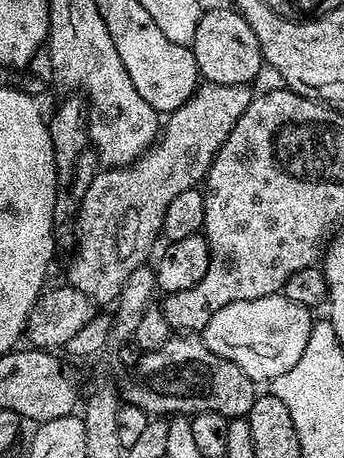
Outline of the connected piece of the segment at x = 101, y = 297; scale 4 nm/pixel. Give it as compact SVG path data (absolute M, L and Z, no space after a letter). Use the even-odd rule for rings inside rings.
M201 83L196 93L163 121L156 143L132 164L127 168L104 168L97 171L96 177L88 188L83 189L80 197L80 210L76 214L76 257L68 264L66 278L69 285L94 298L97 305L108 306L115 301L126 278L130 278L134 270L145 267L147 260L144 259L153 255L152 247L156 244L156 236L158 240L164 226L166 206L170 206L170 202L174 202L174 198L178 198L182 190L197 187L207 176L218 150L226 142L230 130L234 130L238 118L242 118L246 106L250 106L253 95L253 89L246 84L222 86Z

